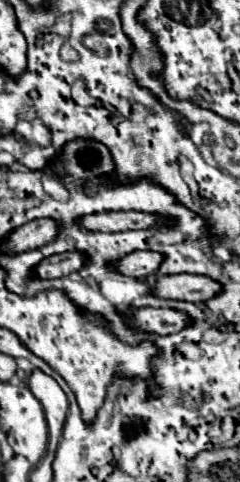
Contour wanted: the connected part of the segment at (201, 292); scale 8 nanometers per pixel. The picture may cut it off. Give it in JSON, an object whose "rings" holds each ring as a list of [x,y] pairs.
{"rings":[[[177,274],[177,276],[161,276],[155,282],[153,292],[163,298],[187,300],[187,302],[207,302],[213,296],[223,292],[221,282],[209,276],[195,274]]]}

